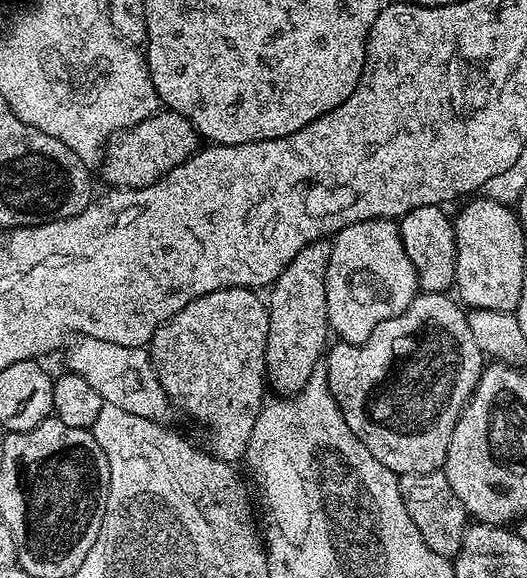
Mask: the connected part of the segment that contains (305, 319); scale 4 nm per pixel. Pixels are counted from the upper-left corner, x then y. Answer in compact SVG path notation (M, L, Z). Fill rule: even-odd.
M327 238L316 239L306 245L298 253L298 257L294 257L294 261L290 261L286 269L282 269L282 273L267 292L268 344L264 366L267 382L271 390L272 387L276 390L277 396L291 397L301 391L329 346L326 273L331 252L332 244Z

